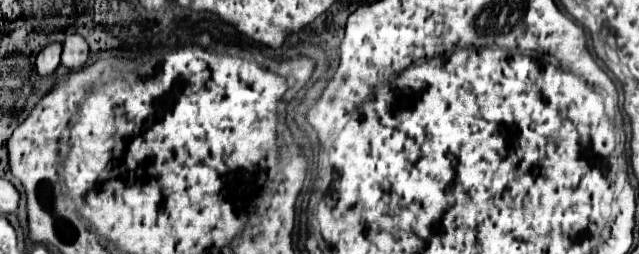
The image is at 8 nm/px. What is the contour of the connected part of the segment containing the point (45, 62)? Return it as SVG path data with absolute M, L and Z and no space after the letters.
M50 44L36 56L36 70L40 78L52 76L56 72L56 68L60 66L60 52L62 52L60 44Z

